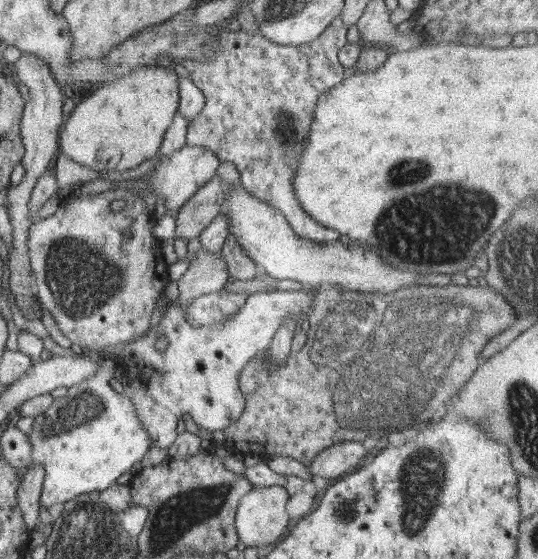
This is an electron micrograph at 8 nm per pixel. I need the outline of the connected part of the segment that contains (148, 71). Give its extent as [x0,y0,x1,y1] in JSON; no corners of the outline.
[58,66,178,172]

